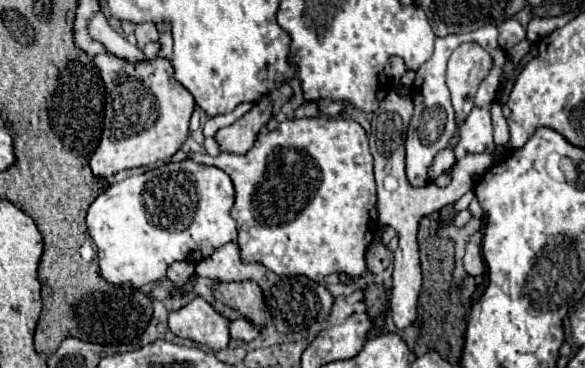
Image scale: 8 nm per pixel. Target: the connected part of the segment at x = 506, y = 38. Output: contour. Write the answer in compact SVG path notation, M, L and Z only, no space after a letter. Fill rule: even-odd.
M508 19L500 25L500 37L498 43L500 47L506 51L510 47L514 47L516 43L520 43L522 39L526 39L526 29L516 21L516 19Z

